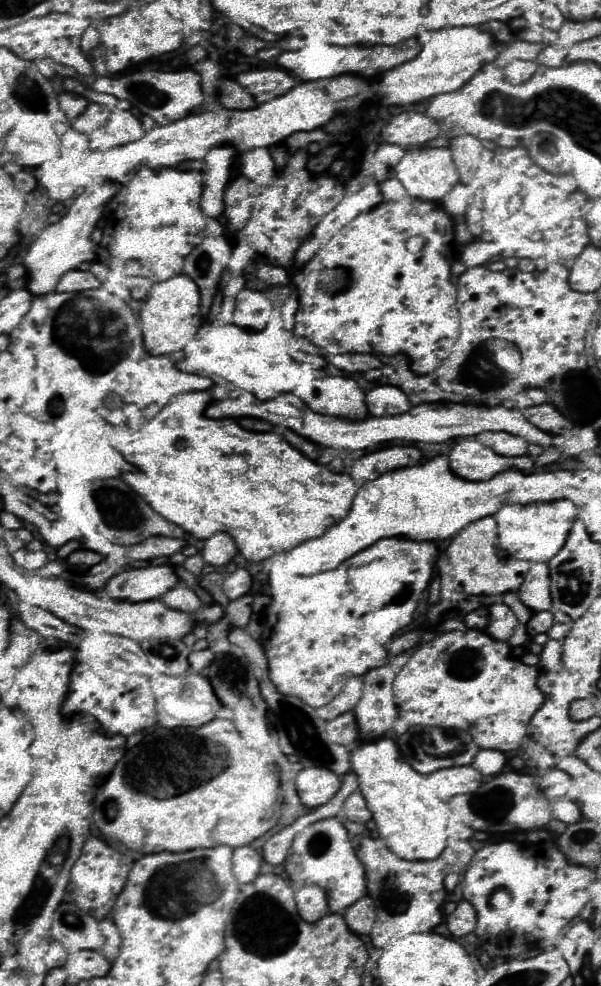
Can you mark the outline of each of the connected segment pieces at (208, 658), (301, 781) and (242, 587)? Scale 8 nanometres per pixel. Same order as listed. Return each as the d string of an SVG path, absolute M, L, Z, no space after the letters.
M208 648L206 650L200 650L200 652L192 652L188 656L188 662L192 666L192 672L202 672L212 662L212 658L214 658L214 654Z
M308 766L296 778L296 790L304 806L318 808L334 798L342 784L342 778L328 768Z
M238 568L236 572L232 572L226 580L224 580L224 592L230 600L236 600L240 596L244 596L252 586L252 578L244 568Z

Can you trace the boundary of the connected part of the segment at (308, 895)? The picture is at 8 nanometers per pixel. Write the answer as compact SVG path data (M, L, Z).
M302 886L296 892L296 904L298 904L298 914L306 922L316 922L324 914L328 914L326 892L320 886Z

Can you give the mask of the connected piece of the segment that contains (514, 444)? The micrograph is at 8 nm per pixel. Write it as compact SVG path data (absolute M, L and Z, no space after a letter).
M480 432L476 438L502 456L522 456L528 450L528 442L508 432Z

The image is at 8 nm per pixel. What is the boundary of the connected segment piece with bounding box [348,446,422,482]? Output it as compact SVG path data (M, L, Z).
M390 446L390 448L364 454L360 460L356 460L350 466L348 474L356 482L366 482L366 480L378 478L388 470L396 470L400 466L412 466L420 460L420 456L422 454L416 446Z

